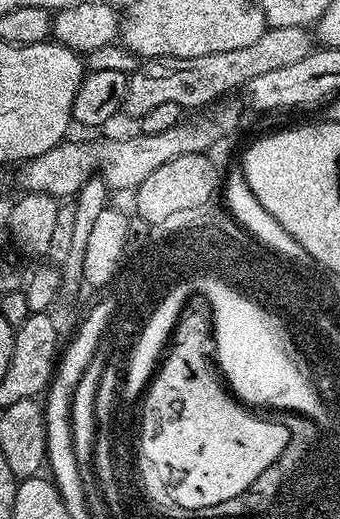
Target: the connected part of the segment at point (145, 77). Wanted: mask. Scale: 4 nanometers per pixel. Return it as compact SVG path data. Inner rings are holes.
M274 26L265 29L264 34L254 40L254 44L246 48L233 48L231 52L210 52L206 56L193 58L149 58L141 61L137 69L128 74L128 91L123 109L129 110L133 119L139 120L146 116L146 112L151 112L161 104L178 104L181 108L206 106L239 86L240 89L247 87L254 76L263 76L274 68L302 60L302 56L309 54L313 48L313 35L305 27Z

